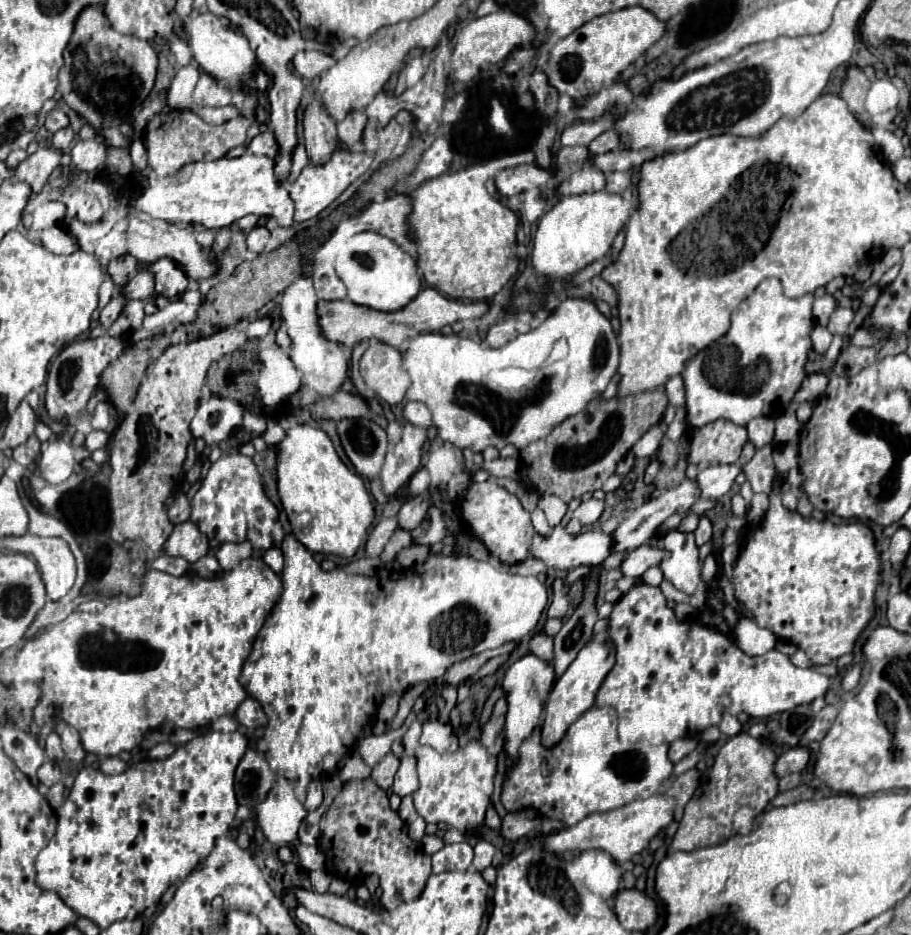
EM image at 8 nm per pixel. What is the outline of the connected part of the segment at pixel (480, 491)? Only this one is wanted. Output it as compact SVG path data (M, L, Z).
M473 480L459 504L459 518L465 526L471 528L473 536L487 546L489 554L495 560L501 560L501 564L509 566L529 558L531 540L535 538L535 528L530 519L530 512L519 504L519 500L513 494L507 494L503 486L491 480L487 482Z

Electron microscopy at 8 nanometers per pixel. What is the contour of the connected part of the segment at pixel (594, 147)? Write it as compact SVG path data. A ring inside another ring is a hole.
M611 128L611 130L603 132L597 140L593 140L589 144L589 152L591 152L591 156L603 154L603 152L611 152L611 150L615 150L619 146L619 142L621 142L619 140L619 132L615 128Z

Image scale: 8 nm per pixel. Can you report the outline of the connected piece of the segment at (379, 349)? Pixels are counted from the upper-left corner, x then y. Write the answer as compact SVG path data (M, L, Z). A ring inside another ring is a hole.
M371 342L359 358L359 372L365 384L387 404L395 406L405 400L411 378L403 368L401 354L381 342Z

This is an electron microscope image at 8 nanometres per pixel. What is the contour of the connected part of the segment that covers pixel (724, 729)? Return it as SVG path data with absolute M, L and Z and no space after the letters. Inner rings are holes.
M725 712L725 716L721 716L719 730L721 730L721 734L723 734L723 736L731 738L731 736L739 734L739 730L741 730L741 724L739 724L739 720L737 720L735 716L731 716L729 712Z

